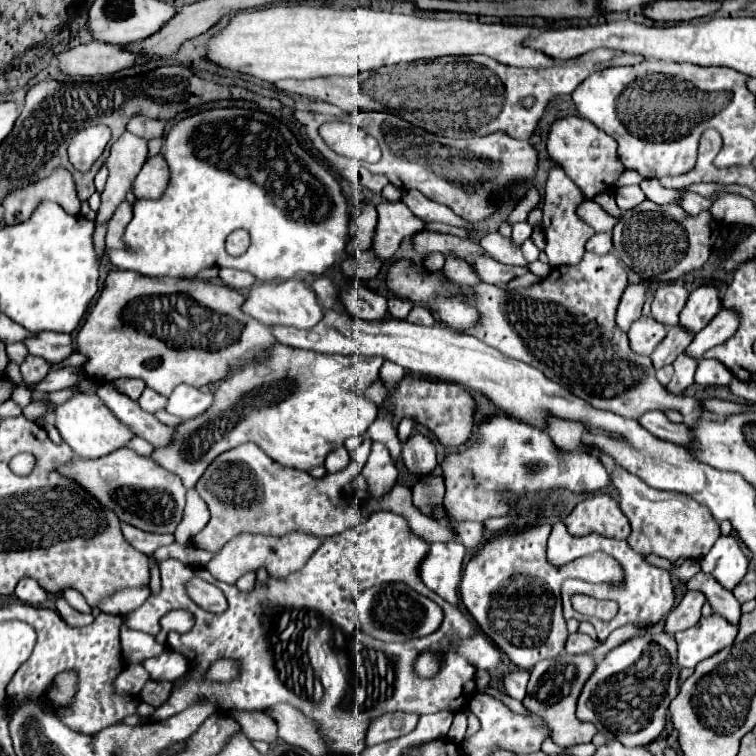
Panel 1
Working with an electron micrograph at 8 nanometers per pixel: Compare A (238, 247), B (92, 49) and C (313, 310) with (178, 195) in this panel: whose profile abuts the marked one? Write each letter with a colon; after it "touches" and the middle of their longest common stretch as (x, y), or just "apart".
A: touches (248, 245)
B: apart
C: touches (283, 280)

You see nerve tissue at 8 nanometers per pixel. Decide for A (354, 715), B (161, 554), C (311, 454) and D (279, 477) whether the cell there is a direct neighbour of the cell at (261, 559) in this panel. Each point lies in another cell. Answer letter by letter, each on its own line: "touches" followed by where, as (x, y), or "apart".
A: touches (301, 568)
B: touches (211, 558)
C: apart
D: touches (271, 535)

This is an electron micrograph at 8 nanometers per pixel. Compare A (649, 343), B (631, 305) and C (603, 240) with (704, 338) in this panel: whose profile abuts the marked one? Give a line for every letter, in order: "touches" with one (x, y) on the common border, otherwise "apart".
A: apart
B: apart
C: apart

